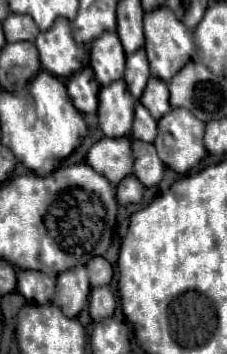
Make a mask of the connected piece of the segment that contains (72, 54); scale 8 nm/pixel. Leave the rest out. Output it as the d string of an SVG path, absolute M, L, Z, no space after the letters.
M59 17L49 31L37 35L35 41L39 49L39 59L43 69L57 77L69 77L81 69L79 47L71 37L71 25L67 19Z

